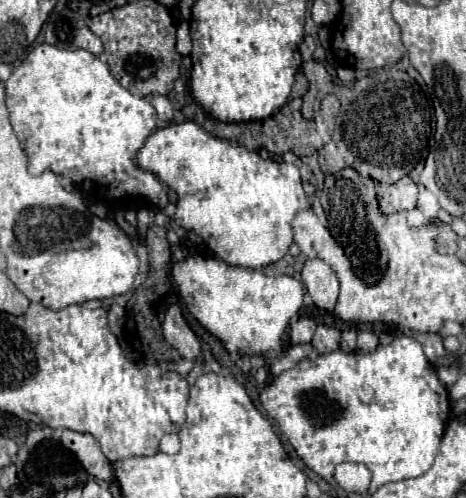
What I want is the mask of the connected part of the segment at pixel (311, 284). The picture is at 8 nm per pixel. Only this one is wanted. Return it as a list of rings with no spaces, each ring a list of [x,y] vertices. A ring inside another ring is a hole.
[[[320,258],[306,260],[302,268],[302,282],[318,308],[329,312],[334,310],[340,284],[336,272],[324,260]]]

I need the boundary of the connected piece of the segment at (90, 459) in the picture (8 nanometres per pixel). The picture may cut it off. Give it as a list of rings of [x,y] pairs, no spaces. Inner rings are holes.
[[[64,430],[60,440],[68,450],[72,450],[78,456],[78,460],[82,462],[82,466],[86,468],[88,474],[92,474],[100,480],[106,480],[106,482],[110,482],[114,478],[112,464],[102,454],[102,450],[100,450],[100,446],[98,446],[98,442],[94,440],[92,434]]]

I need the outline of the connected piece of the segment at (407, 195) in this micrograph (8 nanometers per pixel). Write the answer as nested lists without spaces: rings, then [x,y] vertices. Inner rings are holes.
[[[408,176],[398,180],[396,184],[378,186],[378,204],[386,216],[394,212],[412,210],[416,206],[416,198],[418,198],[418,186]]]

